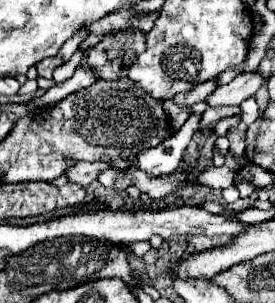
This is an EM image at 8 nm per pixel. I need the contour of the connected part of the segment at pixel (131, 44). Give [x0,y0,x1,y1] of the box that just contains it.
[86,31,146,79]

